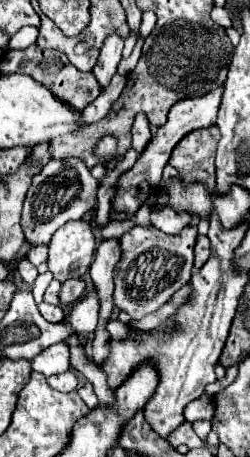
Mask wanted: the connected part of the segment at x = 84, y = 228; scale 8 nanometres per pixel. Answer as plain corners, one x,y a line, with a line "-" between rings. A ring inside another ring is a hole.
66,222
50,240
48,266
58,282
80,278
94,260
94,234
88,222

